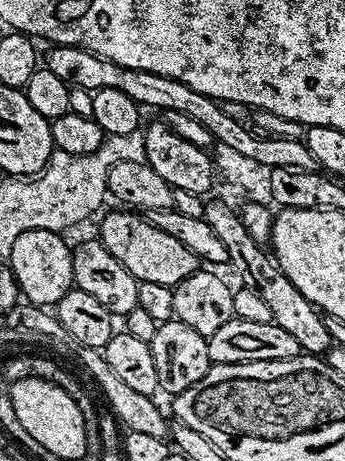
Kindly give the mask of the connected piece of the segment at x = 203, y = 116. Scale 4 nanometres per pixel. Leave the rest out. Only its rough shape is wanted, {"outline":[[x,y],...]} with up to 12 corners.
{"outline":[[56,45],[50,73],[69,88],[119,89],[174,110],[219,146],[271,168],[317,170],[307,142],[247,131],[182,81]]}

